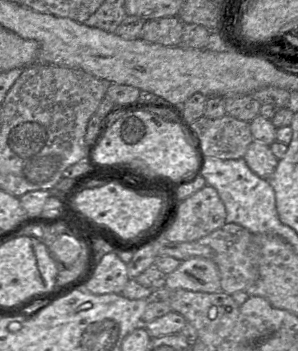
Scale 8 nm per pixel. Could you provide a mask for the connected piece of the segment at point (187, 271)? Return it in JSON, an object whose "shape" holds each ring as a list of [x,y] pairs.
{"shape":[[[192,257],[181,261],[176,270],[166,275],[163,285],[169,289],[182,288],[193,292],[222,291],[217,265],[203,257]]]}

